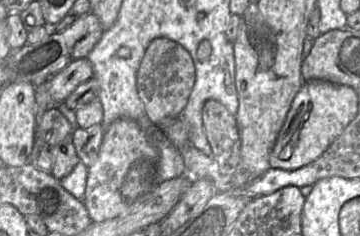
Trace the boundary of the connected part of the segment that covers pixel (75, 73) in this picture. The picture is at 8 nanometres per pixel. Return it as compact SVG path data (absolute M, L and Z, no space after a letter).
M87 58L72 61L46 82L51 105L63 103L78 85L93 75L93 67Z

